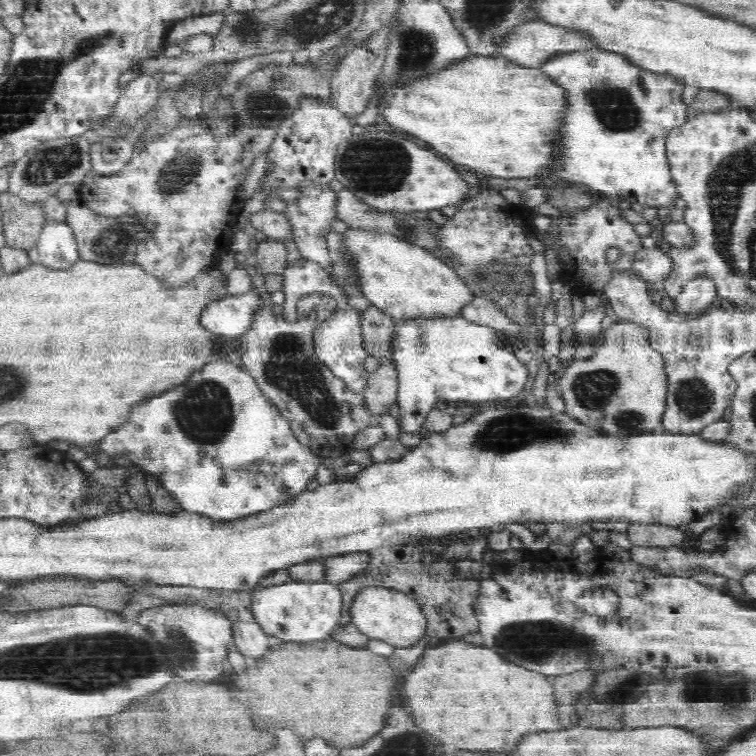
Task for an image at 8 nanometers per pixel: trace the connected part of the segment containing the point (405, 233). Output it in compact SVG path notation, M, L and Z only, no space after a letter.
M343 189L339 192L337 202L338 216L337 218L346 222L351 229L361 230L367 233L390 234L404 242L414 246L426 249L428 253L442 259L452 267L459 267L461 260L457 254L453 254L448 246L442 241L444 234L444 225L437 224L430 218L429 210L414 210L410 212L402 212L401 210L378 210L365 199L358 198L354 192Z

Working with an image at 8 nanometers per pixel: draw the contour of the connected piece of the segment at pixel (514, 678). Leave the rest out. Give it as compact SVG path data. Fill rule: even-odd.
M454 640L440 646L429 646L419 658L418 666L406 676L404 688L400 688L414 710L414 722L426 732L436 734L444 746L445 754L456 750L478 752L514 752L520 748L520 740L532 736L534 732L556 731L564 729L560 722L560 702L556 701L554 676L538 674L526 670L514 662L508 662L498 652L486 646L466 644ZM440 694L440 714L436 714L436 696Z

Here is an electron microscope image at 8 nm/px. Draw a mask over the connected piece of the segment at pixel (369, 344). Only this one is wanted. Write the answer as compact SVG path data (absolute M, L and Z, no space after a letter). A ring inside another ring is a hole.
M370 304L359 312L362 349L366 356L380 359L393 351L392 341L396 332L396 322L386 311Z

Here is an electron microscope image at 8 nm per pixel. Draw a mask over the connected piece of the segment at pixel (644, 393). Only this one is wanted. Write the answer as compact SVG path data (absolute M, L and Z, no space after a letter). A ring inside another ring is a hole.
M615 320L602 335L596 353L584 360L574 360L558 381L558 390L566 403L564 413L612 438L625 439L656 430L668 406L663 354L650 346L647 330L632 323Z

